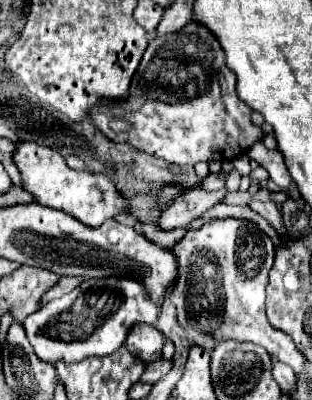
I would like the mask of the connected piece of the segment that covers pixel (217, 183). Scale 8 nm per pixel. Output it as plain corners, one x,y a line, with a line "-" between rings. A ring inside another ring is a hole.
227,162
227,164
223,164
223,170
219,172
219,174
209,174
203,182
201,182
201,190
221,190
221,188
225,188
225,176
231,172
231,162

